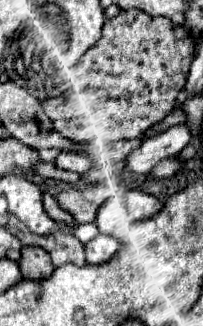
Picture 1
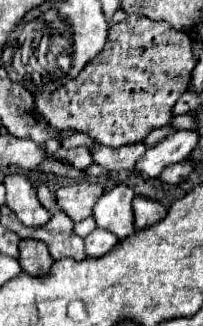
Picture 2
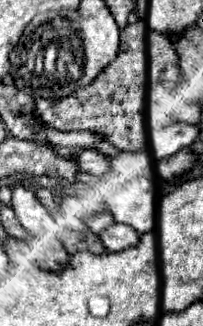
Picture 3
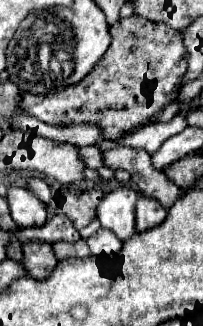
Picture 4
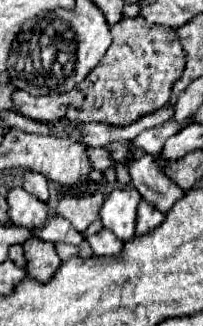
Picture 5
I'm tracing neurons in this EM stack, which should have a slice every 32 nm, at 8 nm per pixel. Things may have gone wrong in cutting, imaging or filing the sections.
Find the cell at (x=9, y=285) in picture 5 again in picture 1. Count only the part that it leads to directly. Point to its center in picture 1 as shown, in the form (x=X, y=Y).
(x=7, y=274)

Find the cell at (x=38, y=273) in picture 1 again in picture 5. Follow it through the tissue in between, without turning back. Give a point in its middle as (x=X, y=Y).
(x=43, y=262)

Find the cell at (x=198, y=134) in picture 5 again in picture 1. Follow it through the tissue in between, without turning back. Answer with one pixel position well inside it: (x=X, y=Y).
(x=173, y=142)

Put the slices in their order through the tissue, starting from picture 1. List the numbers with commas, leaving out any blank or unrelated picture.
1, 2, 3, 4, 5

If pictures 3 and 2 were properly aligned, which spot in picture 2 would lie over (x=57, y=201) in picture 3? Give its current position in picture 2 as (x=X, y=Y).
(x=55, y=195)

